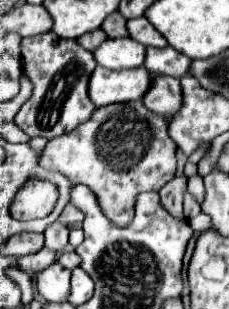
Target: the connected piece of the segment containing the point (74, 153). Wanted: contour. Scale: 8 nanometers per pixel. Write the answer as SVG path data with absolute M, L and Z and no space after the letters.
M133 100L101 106L73 132L49 140L39 166L89 186L107 220L123 228L133 220L137 196L141 192L159 192L175 176L175 150L177 146L167 134L167 120L149 112L141 100Z

